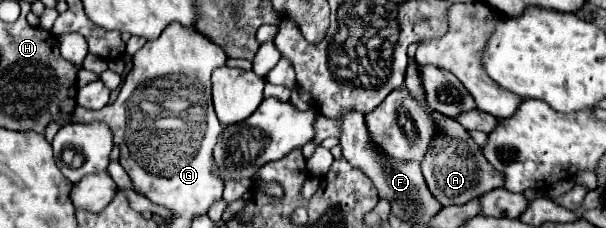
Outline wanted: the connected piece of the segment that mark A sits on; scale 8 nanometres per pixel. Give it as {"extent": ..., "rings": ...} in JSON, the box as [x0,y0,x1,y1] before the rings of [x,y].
{"extent":[422,110,504,206],"rings":[[[432,110],[434,120],[438,128],[442,128],[436,134],[436,140],[428,146],[428,152],[422,160],[422,174],[428,182],[430,192],[442,202],[442,206],[452,206],[452,204],[464,204],[468,200],[480,198],[482,194],[502,188],[504,178],[498,176],[496,168],[492,168],[486,160],[484,154],[480,152],[480,146],[470,138],[468,130],[462,128],[454,118],[448,118],[436,110]]]}

